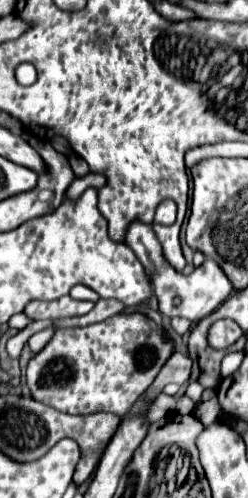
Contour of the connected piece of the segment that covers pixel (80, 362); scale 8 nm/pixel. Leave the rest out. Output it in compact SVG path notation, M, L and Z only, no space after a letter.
M118 313L94 325L56 329L46 347L30 359L26 381L32 397L56 411L70 415L110 411L120 417L150 387L172 351L172 341L148 315Z

